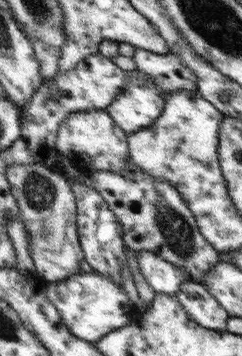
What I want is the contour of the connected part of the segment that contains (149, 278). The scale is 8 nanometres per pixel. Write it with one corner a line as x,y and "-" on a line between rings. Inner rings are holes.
137,251
137,268
151,290
159,294
175,295
186,280
182,270
154,252

